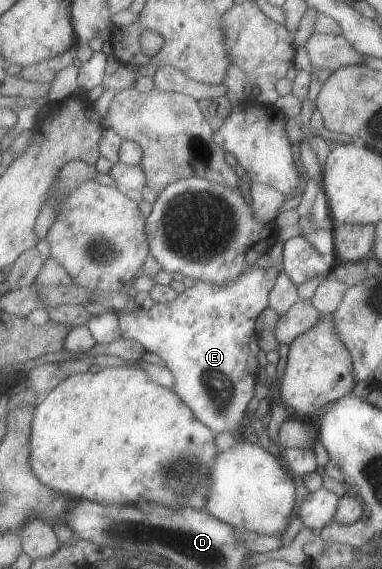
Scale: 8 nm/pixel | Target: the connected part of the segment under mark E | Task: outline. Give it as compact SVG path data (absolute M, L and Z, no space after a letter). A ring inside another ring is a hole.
M281 241L270 250L273 266L269 270L256 265L237 281L227 285L196 281L191 289L185 290L173 303L156 302L151 309L136 307L133 311L120 312L124 338L136 339L149 352L155 352L168 364L176 378L174 390L181 394L198 418L218 434L231 432L239 437L249 422L248 408L250 402L256 398L256 386L259 383L258 354L262 352L258 318L271 306L271 294L285 265L285 250L286 243Z

